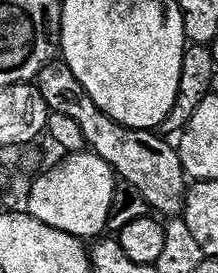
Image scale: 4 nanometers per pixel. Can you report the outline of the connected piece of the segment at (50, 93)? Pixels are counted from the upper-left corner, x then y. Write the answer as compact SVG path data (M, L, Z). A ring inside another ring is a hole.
M60 58L44 64L35 83L39 94L43 94L43 102L47 102L49 111L67 114L67 118L76 122L79 130L83 130L88 151L94 152L96 156L103 158L103 162L110 164L120 179L131 182L143 194L148 207L154 213L162 217L173 216L184 209L187 177L179 162L176 147L170 141L168 144L164 135L144 128L129 128L126 124L115 122L105 112L100 112L95 102L91 102L87 90L83 90L79 78L71 74L71 70Z

